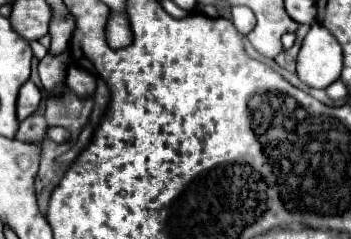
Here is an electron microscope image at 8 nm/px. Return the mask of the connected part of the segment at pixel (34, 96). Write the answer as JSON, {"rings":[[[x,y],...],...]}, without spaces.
{"rings":[[[27,81],[19,90],[19,99],[17,99],[17,117],[19,121],[27,119],[29,115],[33,115],[40,106],[42,93],[40,89],[33,83]]]}

